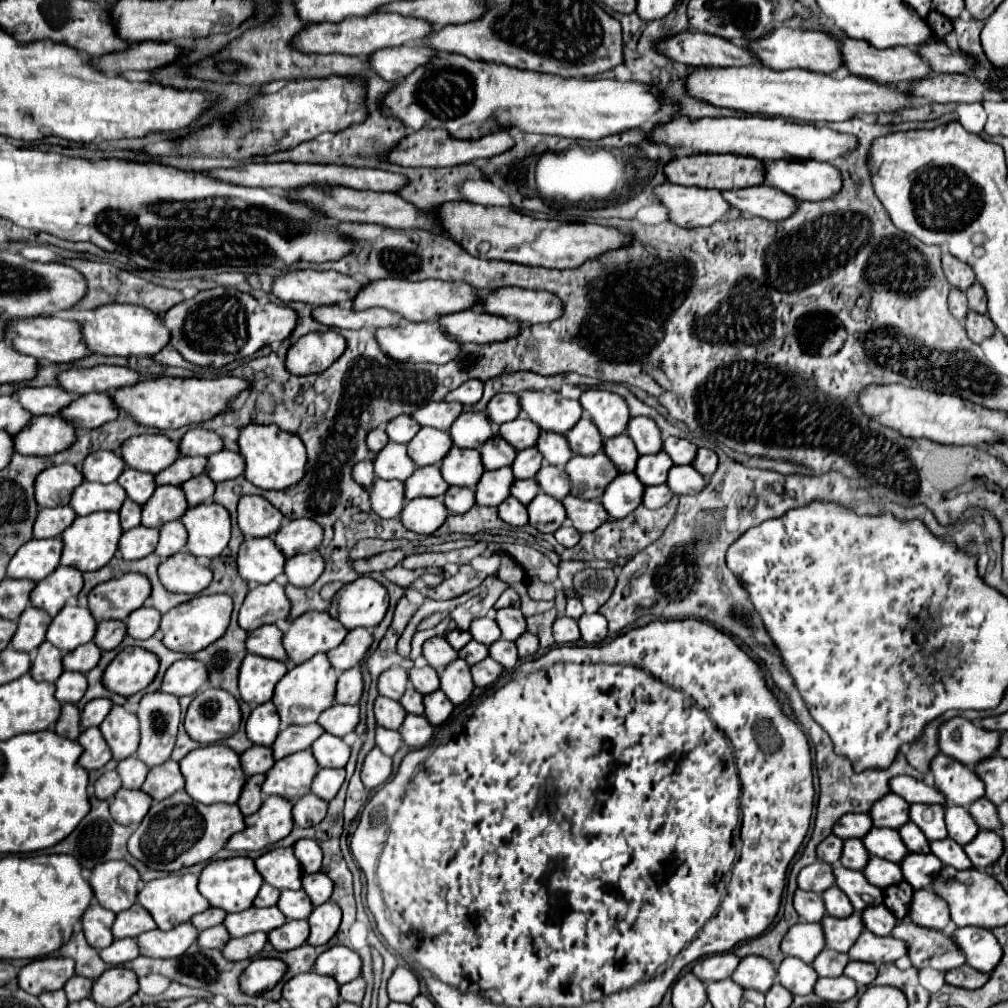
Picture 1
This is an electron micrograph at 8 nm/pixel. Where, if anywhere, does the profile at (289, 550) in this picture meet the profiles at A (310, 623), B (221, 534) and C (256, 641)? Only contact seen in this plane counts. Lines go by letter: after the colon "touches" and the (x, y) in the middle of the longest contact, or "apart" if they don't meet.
A: apart
B: apart
C: apart

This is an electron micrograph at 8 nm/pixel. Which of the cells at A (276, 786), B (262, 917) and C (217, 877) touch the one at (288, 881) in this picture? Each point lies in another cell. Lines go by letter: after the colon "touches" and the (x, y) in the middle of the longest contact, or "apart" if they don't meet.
A: apart
B: apart
C: touches (258, 872)

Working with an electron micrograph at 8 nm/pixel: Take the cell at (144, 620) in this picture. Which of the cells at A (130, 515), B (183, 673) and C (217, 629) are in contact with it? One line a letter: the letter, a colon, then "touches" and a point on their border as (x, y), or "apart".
A: apart
B: apart
C: touches (159, 624)

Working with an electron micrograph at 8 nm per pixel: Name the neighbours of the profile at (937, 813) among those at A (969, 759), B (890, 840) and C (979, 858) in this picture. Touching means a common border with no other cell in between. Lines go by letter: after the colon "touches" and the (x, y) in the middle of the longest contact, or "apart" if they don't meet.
A: apart
B: apart
C: apart

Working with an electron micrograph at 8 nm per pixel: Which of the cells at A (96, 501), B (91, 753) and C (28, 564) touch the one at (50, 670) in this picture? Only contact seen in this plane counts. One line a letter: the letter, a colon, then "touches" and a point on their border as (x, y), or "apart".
A: apart
B: apart
C: apart

